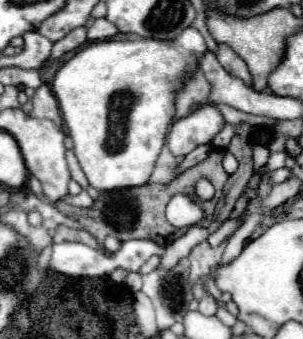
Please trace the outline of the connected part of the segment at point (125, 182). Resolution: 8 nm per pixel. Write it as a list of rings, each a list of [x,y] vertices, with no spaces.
[[[188,26],[188,30],[168,42],[156,42],[154,38],[90,42],[62,64],[54,76],[52,90],[58,98],[62,118],[74,142],[74,154],[90,186],[96,190],[116,190],[142,186],[148,182],[176,112],[176,94],[184,88],[188,74],[196,72],[198,62],[206,52],[208,48],[202,34]]]

